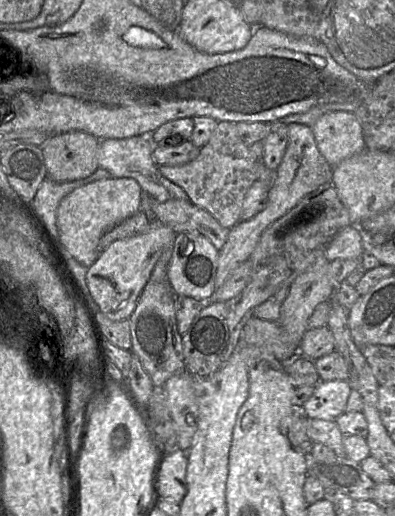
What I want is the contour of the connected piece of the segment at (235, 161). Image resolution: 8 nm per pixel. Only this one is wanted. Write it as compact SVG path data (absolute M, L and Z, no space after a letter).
M220 121L195 160L181 166L159 166L159 170L185 191L194 205L209 212L224 228L232 229L241 221L245 196L257 181L258 160L239 137L236 123Z

